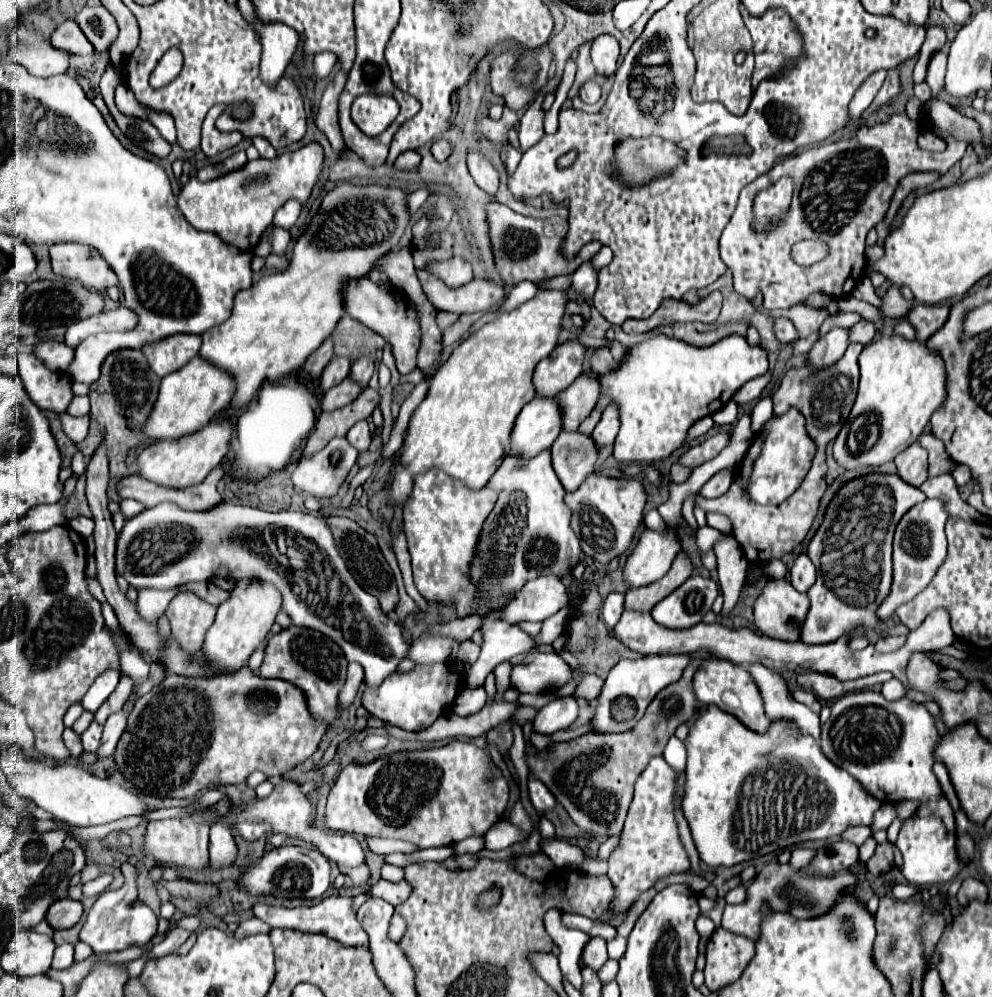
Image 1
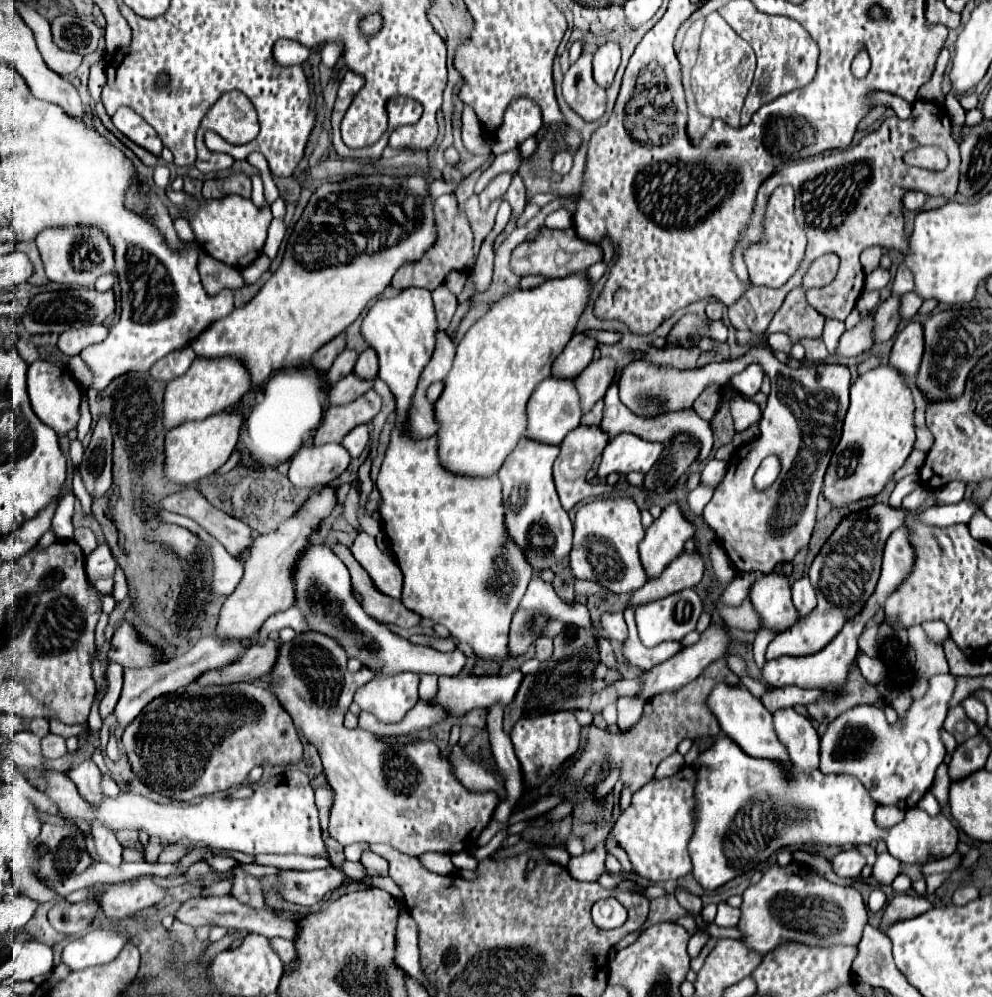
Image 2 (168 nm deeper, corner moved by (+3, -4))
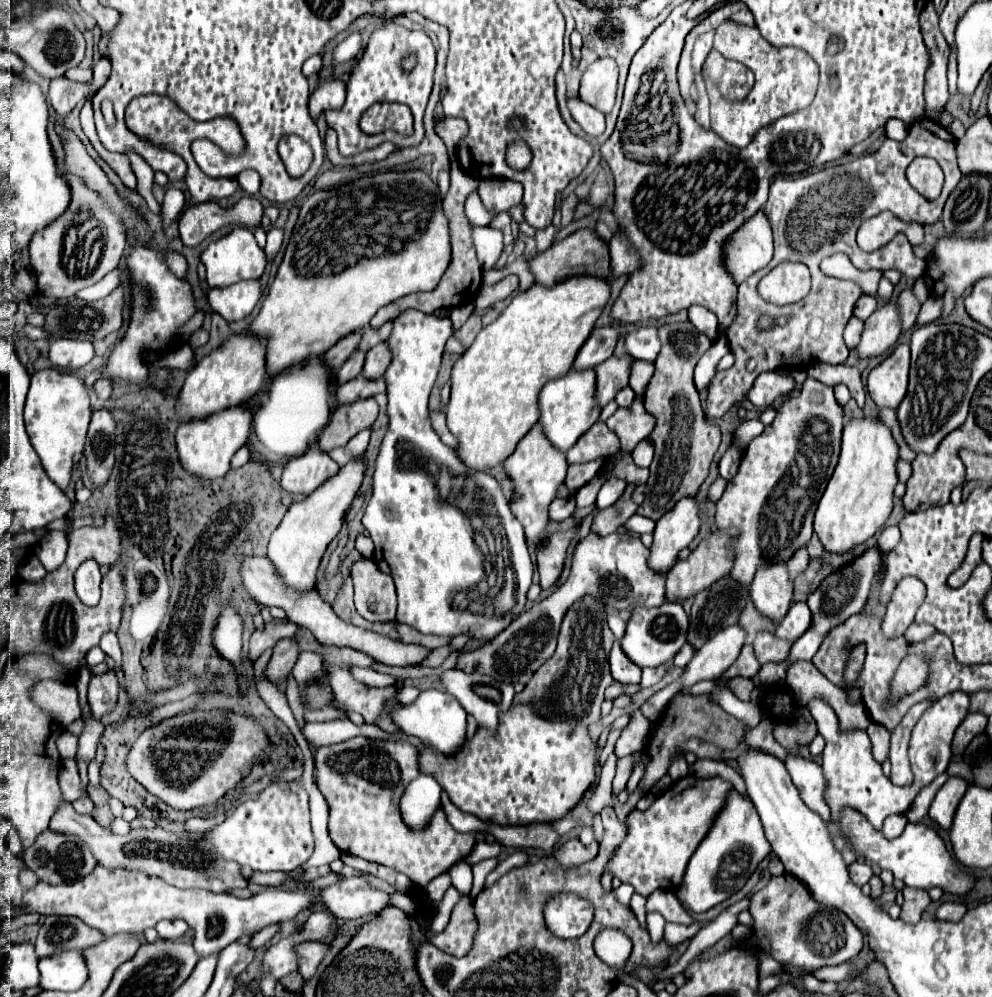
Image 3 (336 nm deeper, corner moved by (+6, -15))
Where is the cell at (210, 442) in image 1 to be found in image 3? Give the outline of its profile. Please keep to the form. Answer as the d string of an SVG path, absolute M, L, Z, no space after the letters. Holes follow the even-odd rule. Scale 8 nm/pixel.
M236 406L230 410L222 410L218 414L212 414L210 418L200 422L180 424L176 430L176 450L180 456L182 468L200 480L214 480L224 476L230 470L230 460L234 452L246 444L250 422L252 422L250 410Z

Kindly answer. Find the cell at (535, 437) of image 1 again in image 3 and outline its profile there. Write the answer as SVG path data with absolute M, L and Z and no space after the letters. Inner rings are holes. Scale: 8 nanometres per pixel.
M594 369L570 370L566 376L556 378L548 382L540 396L538 396L538 408L540 408L540 424L546 434L546 438L560 450L566 452L576 444L576 440L598 420L600 416L600 406L594 400L594 390L596 390L596 374Z

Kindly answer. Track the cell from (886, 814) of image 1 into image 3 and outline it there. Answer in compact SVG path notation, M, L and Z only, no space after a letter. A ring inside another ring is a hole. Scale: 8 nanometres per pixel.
M904 814L888 816L888 818L884 820L882 834L884 834L886 838L896 838L896 836L900 836L900 834L902 834L902 830L904 830L904 826L906 826L906 824L908 824L908 820L906 820L906 816L904 816Z

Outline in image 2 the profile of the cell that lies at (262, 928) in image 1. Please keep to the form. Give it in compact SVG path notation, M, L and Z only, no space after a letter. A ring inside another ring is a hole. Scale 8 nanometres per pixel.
M281 937L271 939L271 943L273 943L273 949L279 953L279 957L283 959L285 973L287 973L287 971L293 971L293 967L297 967L297 965L295 965L295 961L297 961L295 945L293 945L291 941L287 941L287 939L281 939Z

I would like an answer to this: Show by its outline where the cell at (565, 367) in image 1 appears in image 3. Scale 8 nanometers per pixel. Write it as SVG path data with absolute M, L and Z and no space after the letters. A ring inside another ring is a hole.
M596 328L588 340L584 342L584 346L580 348L572 368L574 370L586 370L586 368L594 368L600 362L608 360L616 348L618 342L618 332L614 328Z

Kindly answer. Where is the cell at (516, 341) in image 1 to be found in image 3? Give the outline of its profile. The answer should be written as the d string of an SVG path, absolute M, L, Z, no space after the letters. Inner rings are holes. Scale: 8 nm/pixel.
M572 276L572 280L556 284L556 288L534 284L530 290L514 296L508 308L492 324L480 330L472 346L456 360L452 368L452 394L446 406L448 428L458 440L456 454L468 468L486 472L502 464L514 452L522 436L538 422L536 400L540 388L548 380L560 378L572 368L572 362L598 320L604 304L608 302L608 296L608 282L594 276Z

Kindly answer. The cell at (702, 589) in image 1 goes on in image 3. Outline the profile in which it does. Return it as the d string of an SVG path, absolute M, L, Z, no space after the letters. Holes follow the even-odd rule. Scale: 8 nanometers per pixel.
M666 602L654 608L636 608L628 620L628 628L620 644L624 646L624 652L628 654L628 658L632 658L634 664L638 664L640 668L644 666L654 668L658 664L670 662L678 654L678 650L686 642L688 624L690 624L688 614L684 612L684 608L678 602L674 604Z

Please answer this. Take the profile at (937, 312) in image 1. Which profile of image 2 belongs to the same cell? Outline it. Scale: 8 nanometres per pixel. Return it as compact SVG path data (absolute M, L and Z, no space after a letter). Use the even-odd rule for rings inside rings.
M911 321L903 331L897 333L895 345L889 355L889 365L895 371L903 373L905 379L913 379L917 375L921 357L923 357L923 327L919 321Z

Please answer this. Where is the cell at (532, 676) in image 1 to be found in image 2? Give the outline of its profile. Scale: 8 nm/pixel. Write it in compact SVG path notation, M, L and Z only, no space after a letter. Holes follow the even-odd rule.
M513 671L509 675L495 675L495 677L439 677L439 691L437 695L429 701L429 705L439 705L449 717L465 717L469 711L477 707L489 707L497 701L503 705L511 703L511 699L517 693L517 687L523 679L521 671Z

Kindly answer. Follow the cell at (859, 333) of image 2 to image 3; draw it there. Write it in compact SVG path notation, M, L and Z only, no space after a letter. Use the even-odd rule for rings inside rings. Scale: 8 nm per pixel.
M894 302L884 304L864 322L864 334L854 348L858 358L876 358L884 354L900 336L900 320Z

